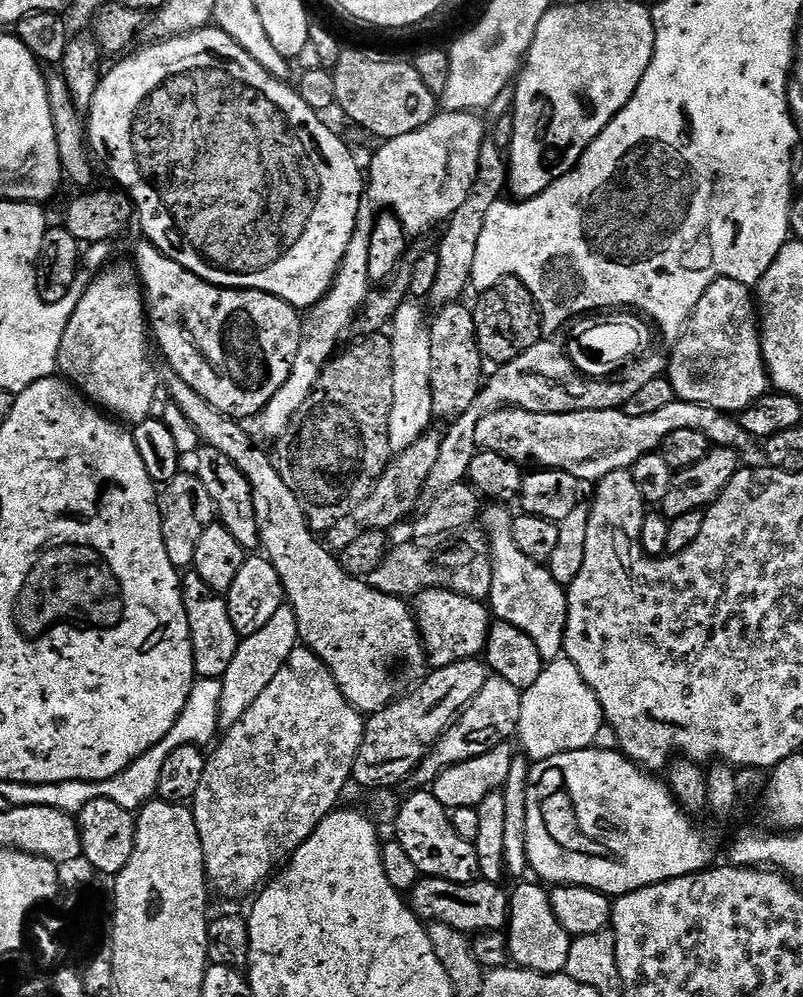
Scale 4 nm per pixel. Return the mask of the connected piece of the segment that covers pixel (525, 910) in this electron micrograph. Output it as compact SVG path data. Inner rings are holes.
M527 882L517 883L516 889L511 889L511 904L508 910L508 922L506 927L506 939L508 944L508 954L511 963L519 969L536 972L542 976L558 975L565 971L567 966L567 958L570 957L570 948L572 946L573 937L559 925L555 912L552 909L552 897L539 883L526 884Z

